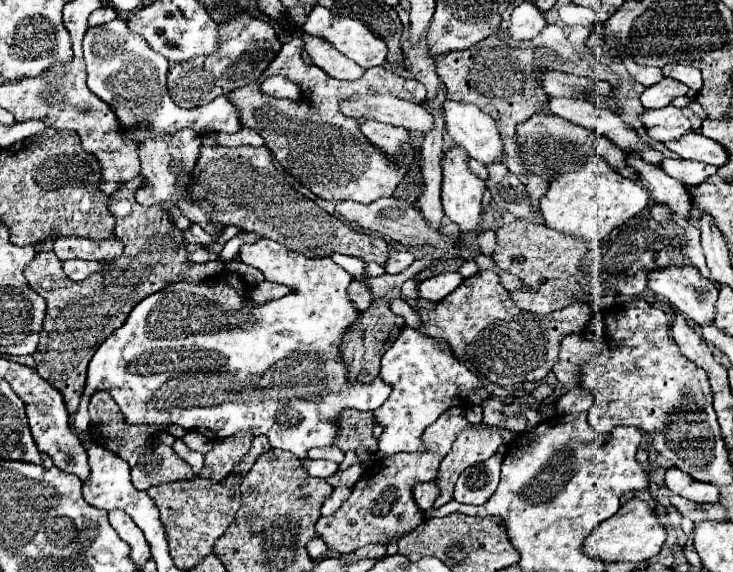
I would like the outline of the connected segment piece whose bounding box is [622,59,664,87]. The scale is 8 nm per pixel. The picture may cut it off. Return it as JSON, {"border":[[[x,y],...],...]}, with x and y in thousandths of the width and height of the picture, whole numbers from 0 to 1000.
{"border":[[[849,103],[849,107],[851,107],[851,117],[857,121],[857,128],[859,128],[870,145],[876,145],[879,152],[889,152],[889,149],[895,149],[900,138],[906,138],[906,131],[903,131],[903,124],[900,124],[898,117],[879,117],[879,114],[870,114],[870,110],[859,107],[859,103]]]}

